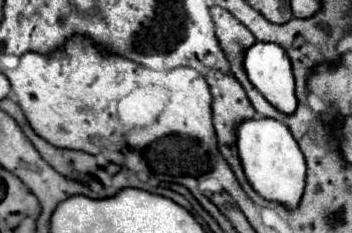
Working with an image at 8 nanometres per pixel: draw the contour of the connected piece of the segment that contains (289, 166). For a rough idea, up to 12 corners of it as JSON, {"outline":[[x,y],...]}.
{"outline":[[278,120],[238,124],[240,162],[252,188],[298,208],[306,158]]}

